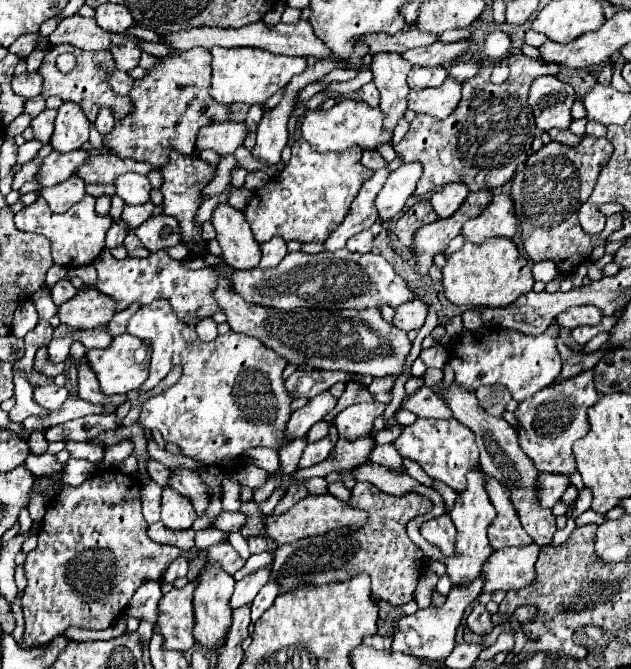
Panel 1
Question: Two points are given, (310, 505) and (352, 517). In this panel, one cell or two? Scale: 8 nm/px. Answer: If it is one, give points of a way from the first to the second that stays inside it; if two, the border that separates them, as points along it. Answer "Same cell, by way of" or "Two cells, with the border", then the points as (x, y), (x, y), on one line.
Same cell, by way of (329, 516)

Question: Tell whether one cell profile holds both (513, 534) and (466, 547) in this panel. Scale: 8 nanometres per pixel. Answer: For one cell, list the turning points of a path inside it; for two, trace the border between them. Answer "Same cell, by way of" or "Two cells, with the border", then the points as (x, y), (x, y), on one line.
Two cells, with the border (486, 475), (486, 489), (496, 510), (496, 517), (487, 530), (488, 540), (494, 550)

